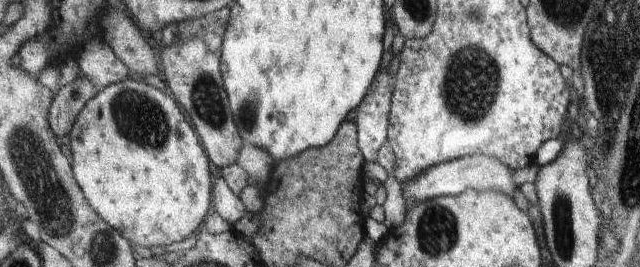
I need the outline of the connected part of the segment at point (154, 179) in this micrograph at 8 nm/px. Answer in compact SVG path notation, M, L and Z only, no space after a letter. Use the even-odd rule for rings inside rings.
M136 77L133 79L121 80L119 83L112 84L101 90L97 96L88 102L85 110L78 116L77 122L70 132L72 166L74 168L74 175L76 181L80 184L86 199L92 209L101 215L115 230L121 232L130 243L142 246L143 248L152 248L152 246L166 246L180 242L189 238L194 232L198 232L204 223L204 218L208 216L208 210L212 206L212 172L210 172L210 160L208 154L204 152L200 136L196 134L195 128L188 124L188 116L184 116L184 112L180 110L180 106L168 98L165 92L150 86L141 79Z

